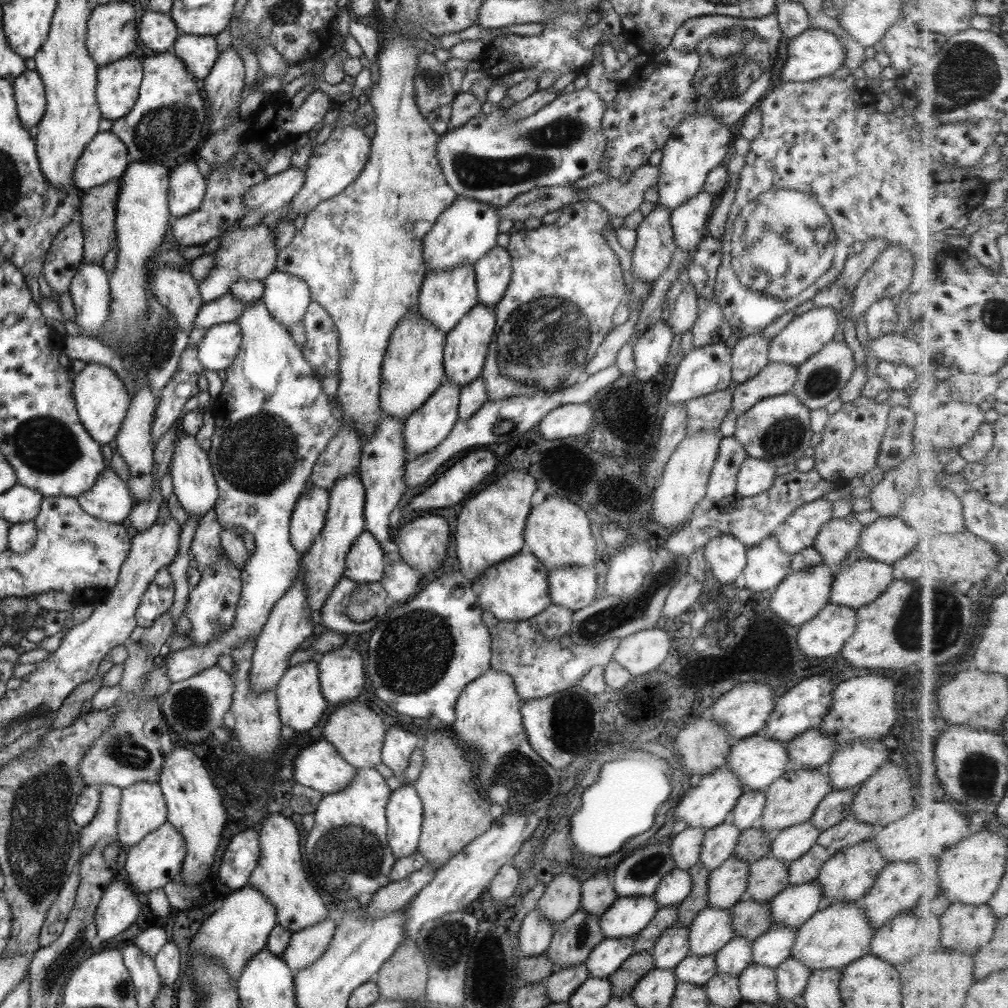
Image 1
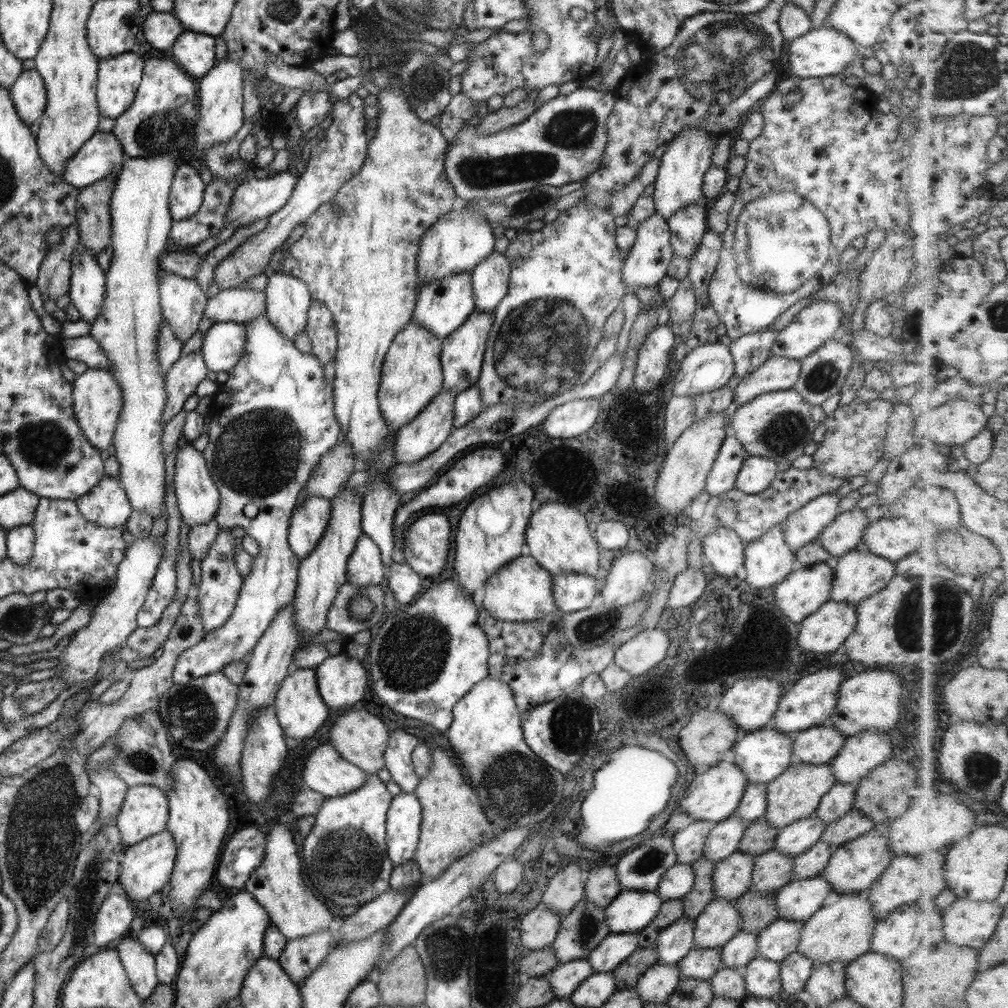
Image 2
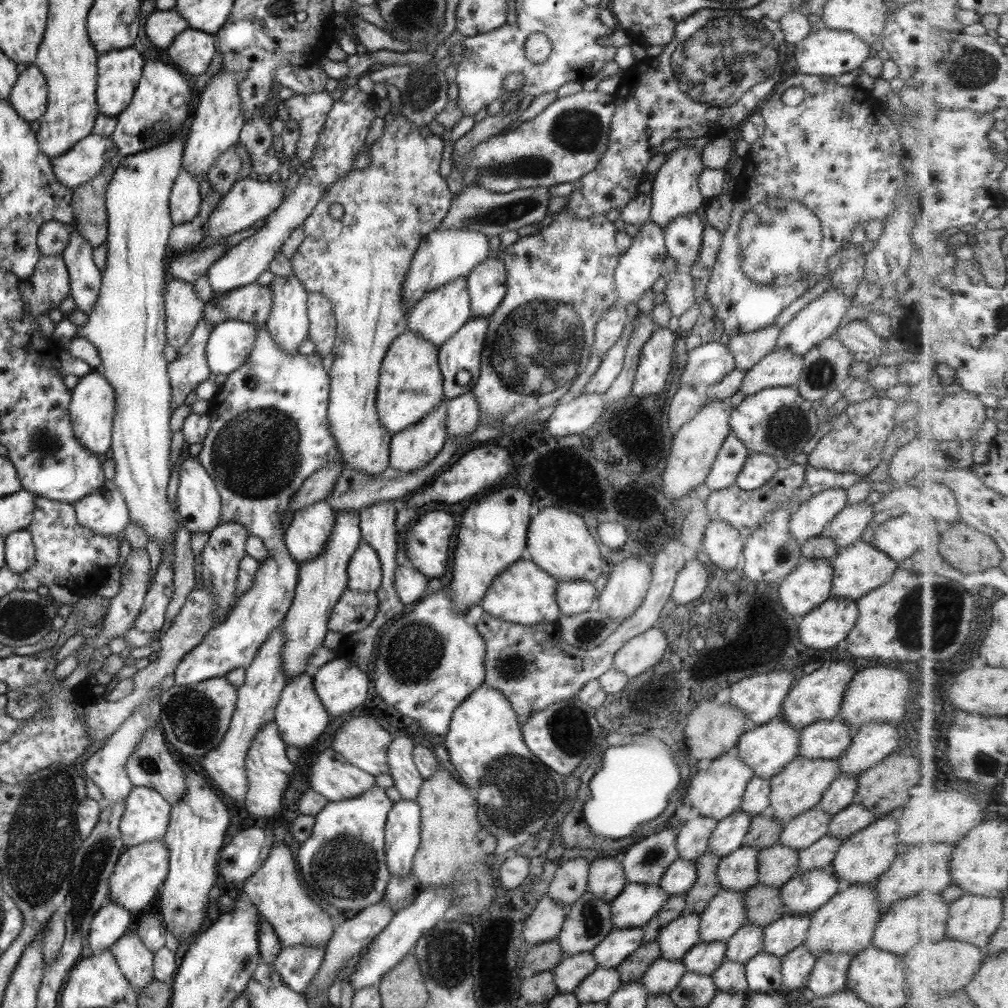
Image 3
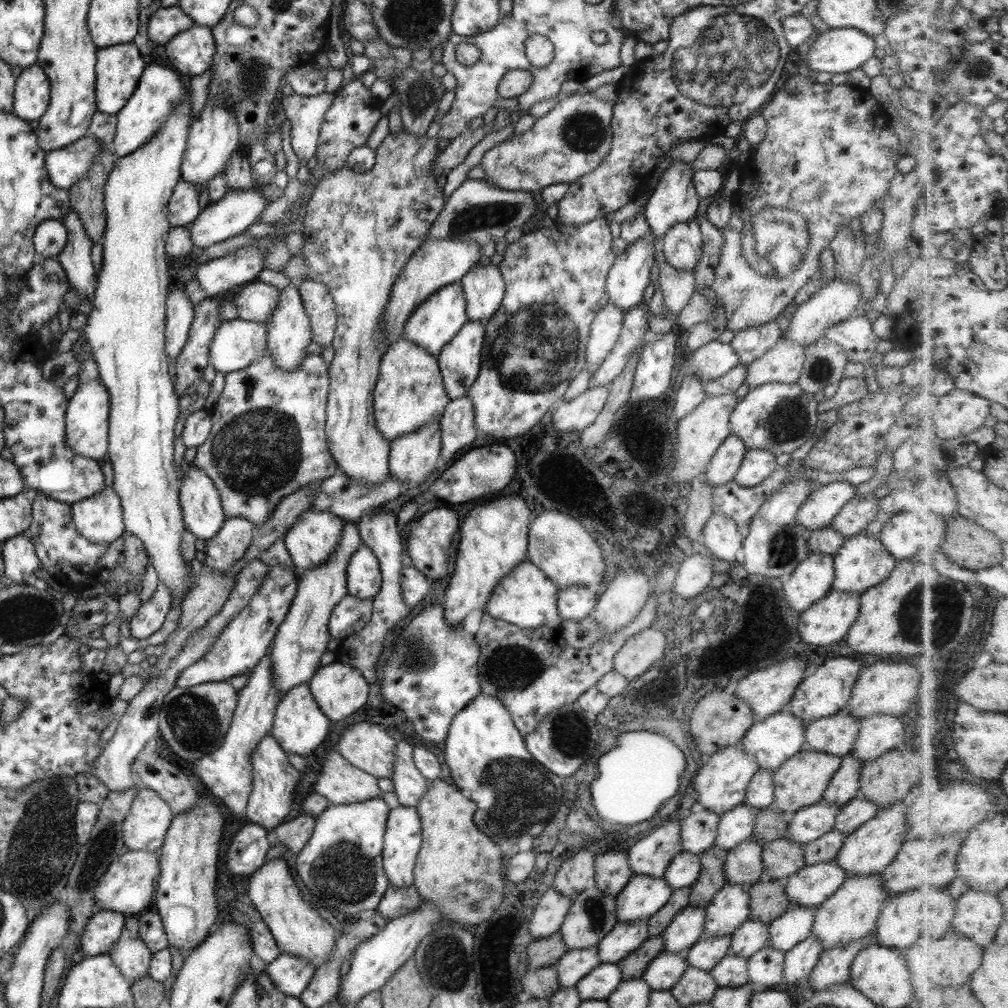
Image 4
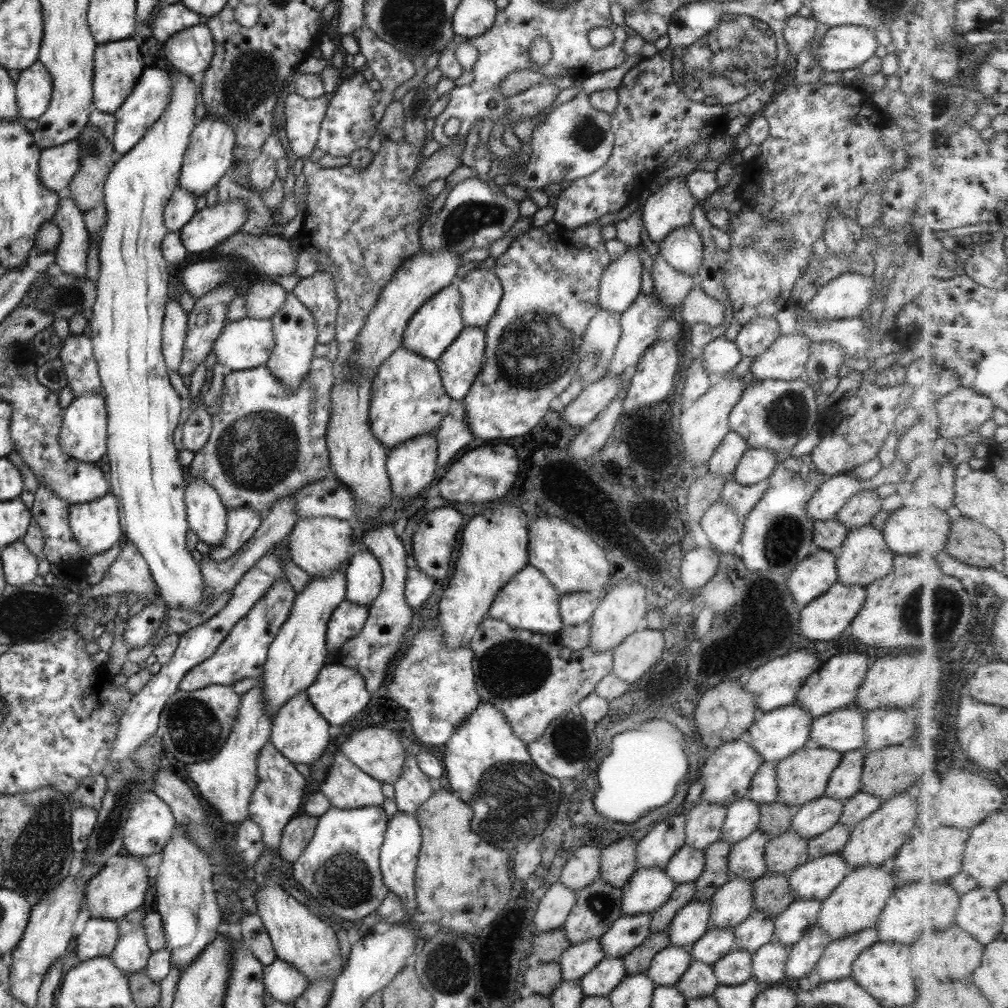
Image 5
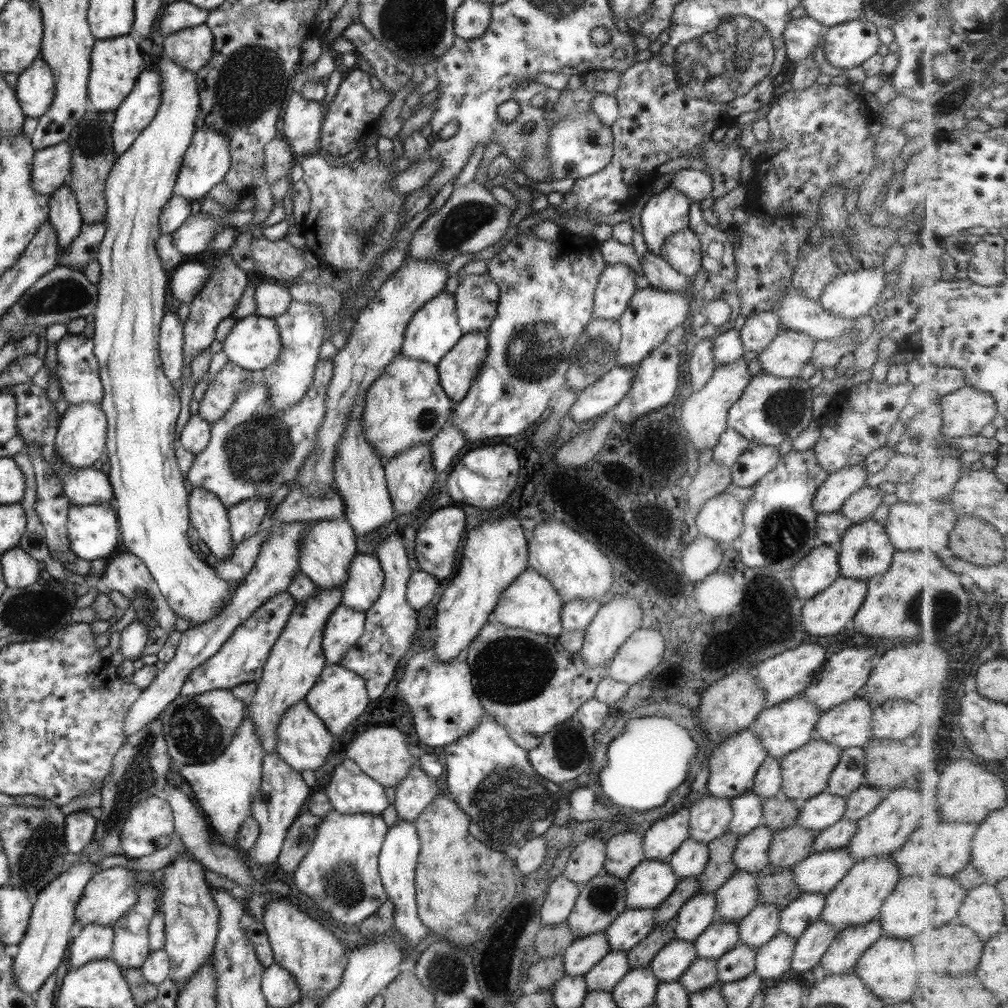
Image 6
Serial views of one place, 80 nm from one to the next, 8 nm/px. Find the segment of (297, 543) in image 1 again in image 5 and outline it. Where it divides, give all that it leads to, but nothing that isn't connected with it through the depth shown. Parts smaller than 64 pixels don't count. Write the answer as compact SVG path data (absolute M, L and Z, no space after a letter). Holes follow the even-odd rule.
M329 517L298 520L290 529L285 544L290 552L290 561L306 572L310 578L325 578L331 572L344 570L353 550L357 548L351 534L351 520L337 520Z

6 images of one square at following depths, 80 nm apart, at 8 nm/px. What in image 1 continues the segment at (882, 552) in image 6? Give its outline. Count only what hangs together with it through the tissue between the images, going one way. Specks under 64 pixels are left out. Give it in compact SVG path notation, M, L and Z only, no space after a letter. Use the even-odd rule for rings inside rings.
M860 558L834 575L829 603L857 610L876 600L893 579L892 565Z

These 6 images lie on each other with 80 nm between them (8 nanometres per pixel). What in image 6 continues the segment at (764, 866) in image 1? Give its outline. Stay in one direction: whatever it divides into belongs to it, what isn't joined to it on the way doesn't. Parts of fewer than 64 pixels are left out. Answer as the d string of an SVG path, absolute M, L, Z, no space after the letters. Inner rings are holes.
M797 824L774 831L767 851L768 864L793 867L811 855L811 846L818 833Z

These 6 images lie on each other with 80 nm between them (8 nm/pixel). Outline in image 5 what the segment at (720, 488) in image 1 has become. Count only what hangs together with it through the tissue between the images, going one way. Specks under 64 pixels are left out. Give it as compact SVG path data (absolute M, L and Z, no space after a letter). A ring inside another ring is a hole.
M727 431L707 461L709 472L715 473L717 476L731 476L737 461L748 449L749 447L745 440L741 439L741 436L738 436L736 432Z

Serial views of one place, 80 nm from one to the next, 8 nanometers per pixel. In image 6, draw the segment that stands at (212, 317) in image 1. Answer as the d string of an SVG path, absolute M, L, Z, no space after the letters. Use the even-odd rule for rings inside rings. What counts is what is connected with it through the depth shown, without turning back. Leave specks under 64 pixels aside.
M269 282L260 283L255 288L253 299L255 315L273 320L287 311L287 307L292 300L288 294L288 288Z

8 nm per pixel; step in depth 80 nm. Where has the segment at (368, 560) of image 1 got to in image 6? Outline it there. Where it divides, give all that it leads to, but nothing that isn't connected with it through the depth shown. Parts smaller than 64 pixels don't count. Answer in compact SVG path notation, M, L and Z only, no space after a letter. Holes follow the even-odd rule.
M357 553L348 571L348 579L341 588L340 604L365 612L381 593L384 572L377 558L367 553Z

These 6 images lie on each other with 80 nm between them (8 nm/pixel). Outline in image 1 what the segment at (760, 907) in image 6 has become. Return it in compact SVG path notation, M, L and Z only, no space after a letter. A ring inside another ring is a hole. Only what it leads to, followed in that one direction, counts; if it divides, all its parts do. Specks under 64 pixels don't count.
M731 937L715 952L716 973L737 975L752 963L751 943L743 937Z

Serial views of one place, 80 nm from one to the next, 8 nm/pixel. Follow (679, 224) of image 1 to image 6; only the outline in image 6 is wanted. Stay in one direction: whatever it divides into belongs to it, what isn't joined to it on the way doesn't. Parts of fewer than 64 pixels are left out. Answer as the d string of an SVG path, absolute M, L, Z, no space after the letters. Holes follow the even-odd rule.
M689 228L668 236L659 255L683 276L692 278L700 269L700 242Z

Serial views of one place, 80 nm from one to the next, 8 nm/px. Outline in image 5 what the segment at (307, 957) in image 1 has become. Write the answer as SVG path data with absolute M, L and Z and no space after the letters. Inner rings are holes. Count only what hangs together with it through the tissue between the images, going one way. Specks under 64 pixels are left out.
M277 958L271 964L264 965L262 983L265 993L284 1004L301 996L308 987L305 976L288 962Z

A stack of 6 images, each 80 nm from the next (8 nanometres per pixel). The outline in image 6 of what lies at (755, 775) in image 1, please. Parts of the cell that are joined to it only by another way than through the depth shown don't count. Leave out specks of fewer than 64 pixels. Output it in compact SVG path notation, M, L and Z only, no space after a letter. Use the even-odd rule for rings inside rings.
M801 692L789 700L761 709L751 725L751 730L761 742L762 747L765 747L767 754L779 760L785 753L790 753L807 744L814 737L814 728L820 713L820 710Z

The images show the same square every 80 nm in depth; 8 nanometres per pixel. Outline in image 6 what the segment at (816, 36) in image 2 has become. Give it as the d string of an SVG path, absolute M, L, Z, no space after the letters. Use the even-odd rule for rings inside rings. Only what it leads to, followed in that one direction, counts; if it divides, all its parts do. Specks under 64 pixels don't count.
M855 19L828 28L823 52L829 64L849 69L873 56L879 45L876 26L863 19Z

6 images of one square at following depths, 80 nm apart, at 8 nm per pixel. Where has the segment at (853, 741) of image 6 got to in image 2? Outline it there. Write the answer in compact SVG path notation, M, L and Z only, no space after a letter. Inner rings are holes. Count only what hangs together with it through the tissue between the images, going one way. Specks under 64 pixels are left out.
M819 724L792 735L793 758L801 763L827 764L837 756L846 738L831 725Z

